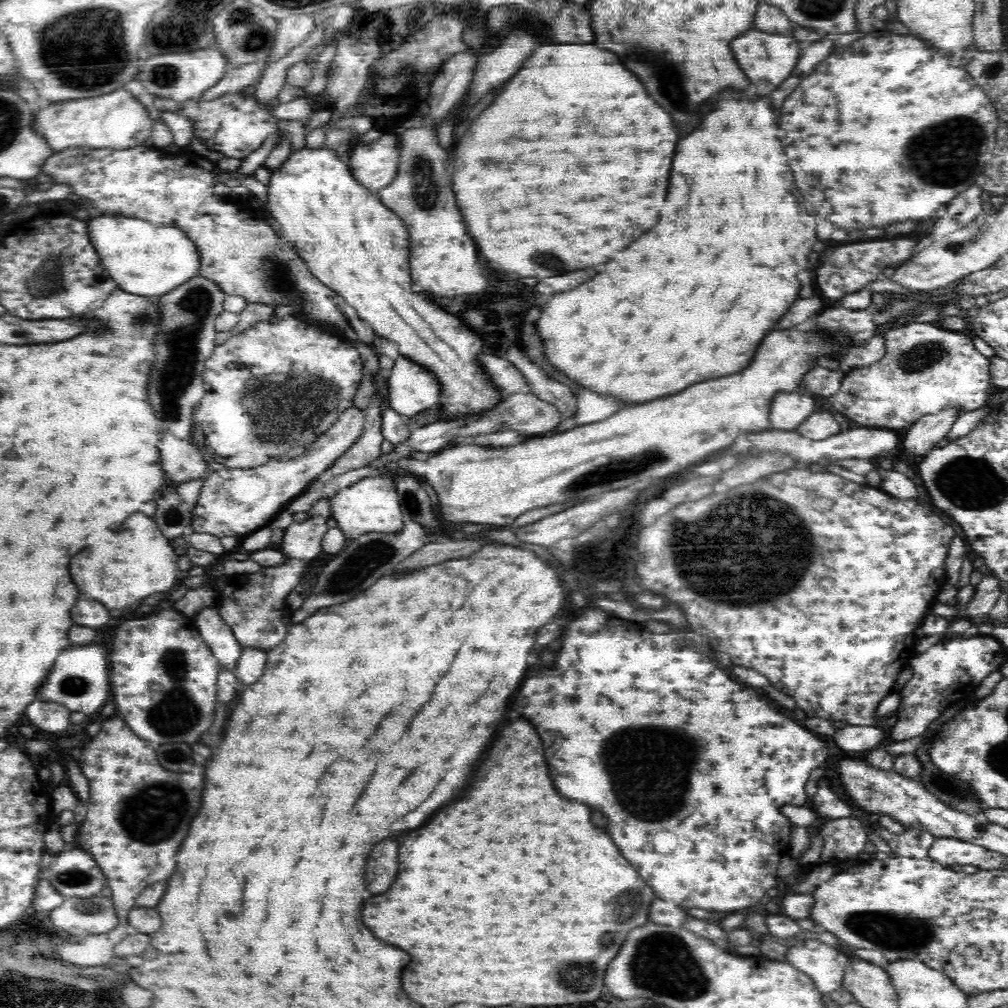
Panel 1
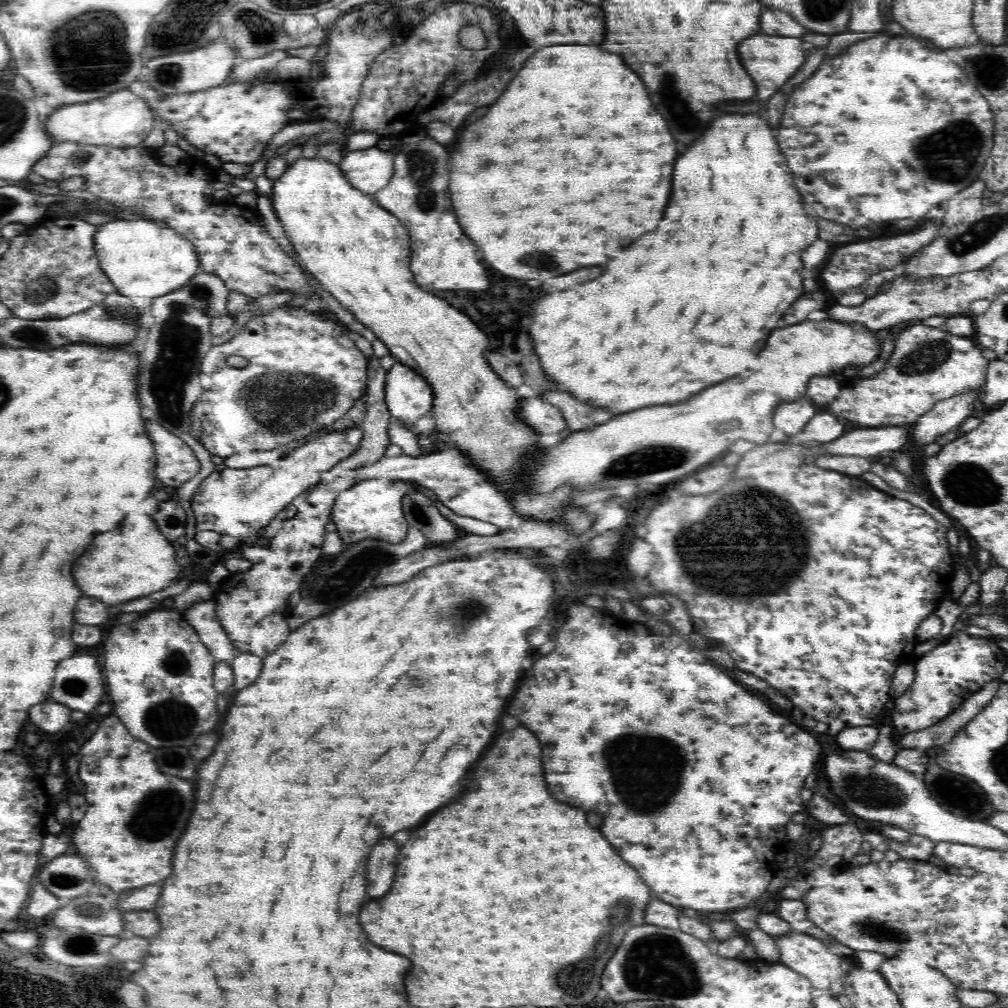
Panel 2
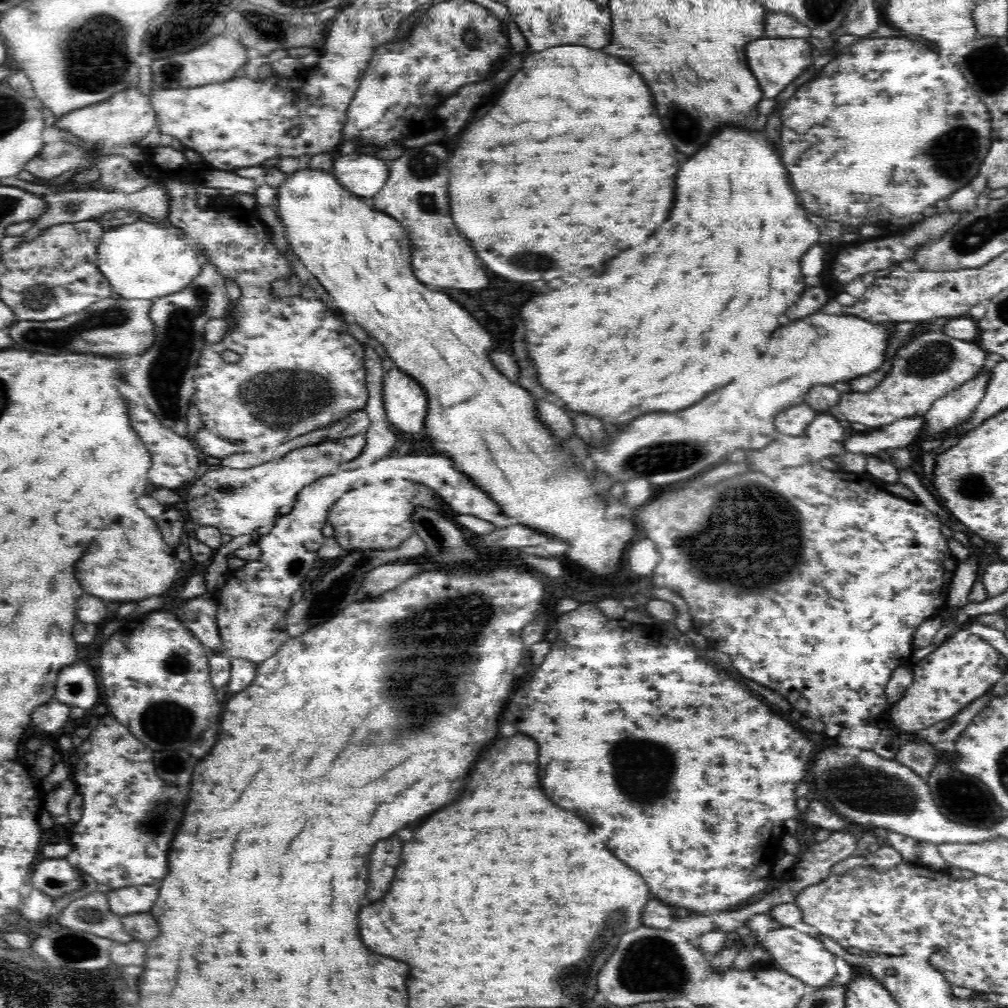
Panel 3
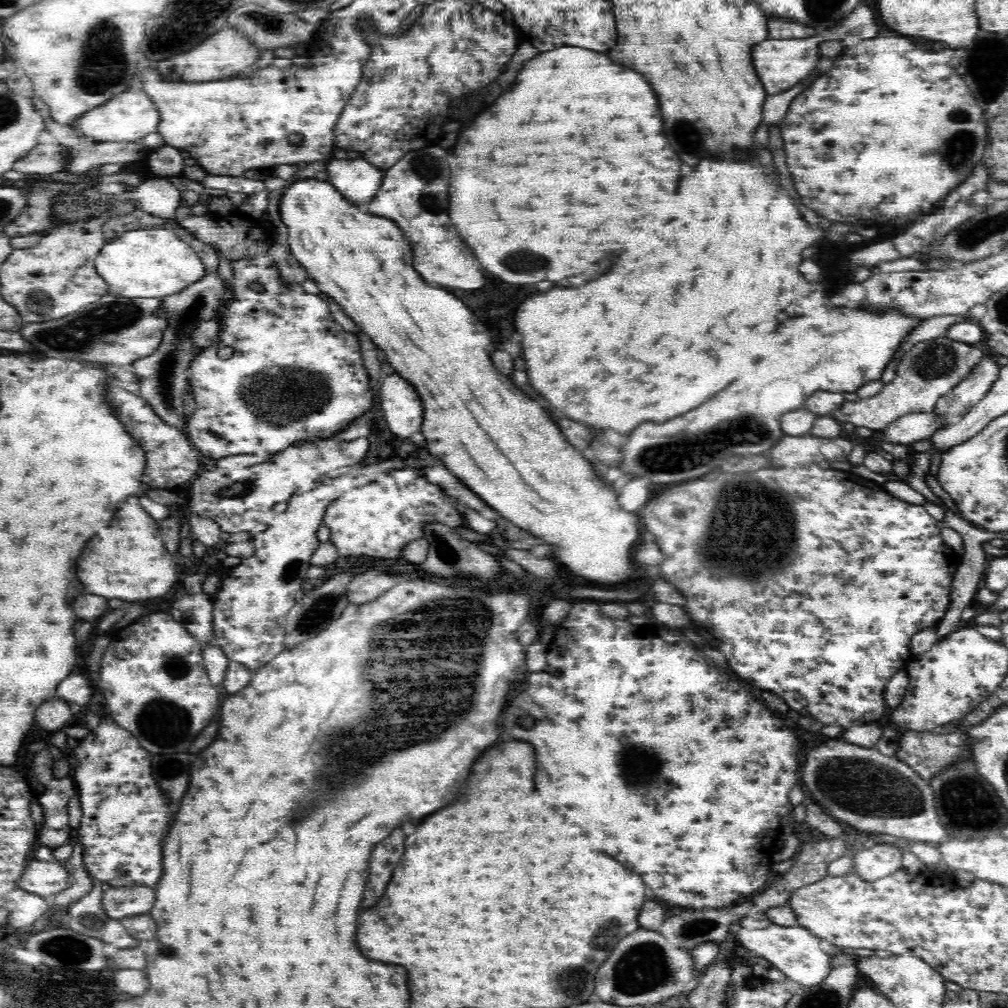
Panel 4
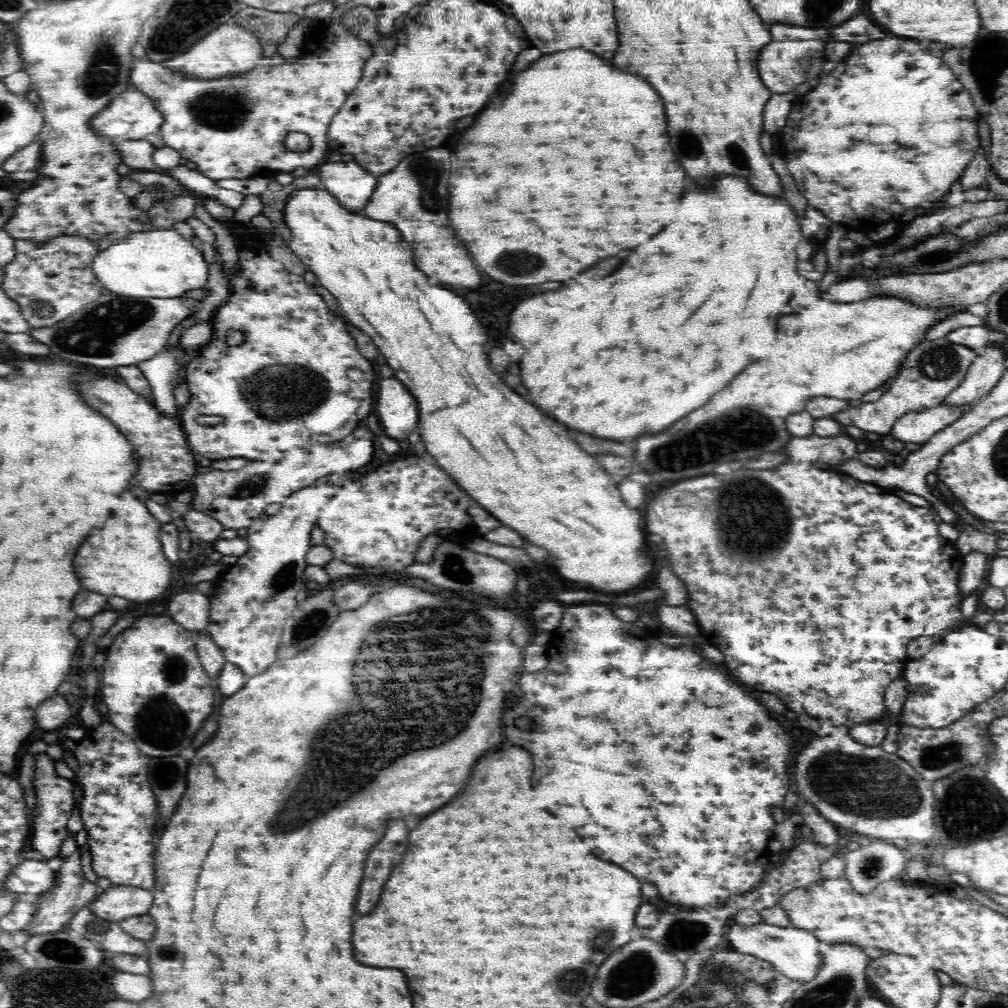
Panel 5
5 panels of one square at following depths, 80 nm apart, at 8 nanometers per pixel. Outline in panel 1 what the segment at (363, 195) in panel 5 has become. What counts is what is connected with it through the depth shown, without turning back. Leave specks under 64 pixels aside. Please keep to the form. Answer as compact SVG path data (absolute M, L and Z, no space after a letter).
M388 131L375 142L356 144L348 163L358 183L368 190L388 186L398 172L400 147L398 137Z

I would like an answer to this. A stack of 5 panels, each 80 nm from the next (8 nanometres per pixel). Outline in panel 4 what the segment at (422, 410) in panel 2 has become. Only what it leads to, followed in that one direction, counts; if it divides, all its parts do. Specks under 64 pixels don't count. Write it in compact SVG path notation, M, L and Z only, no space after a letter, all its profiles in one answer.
M390 374L379 388L380 408L385 422L394 435L414 439L420 437L422 426L422 400L418 392L398 374Z

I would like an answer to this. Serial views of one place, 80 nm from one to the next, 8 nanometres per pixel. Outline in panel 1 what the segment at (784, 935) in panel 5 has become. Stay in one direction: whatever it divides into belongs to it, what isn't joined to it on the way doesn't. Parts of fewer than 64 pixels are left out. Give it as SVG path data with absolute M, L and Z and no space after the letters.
M817 939L788 947L786 961L812 978L820 993L843 989L845 967L838 963L838 949Z

